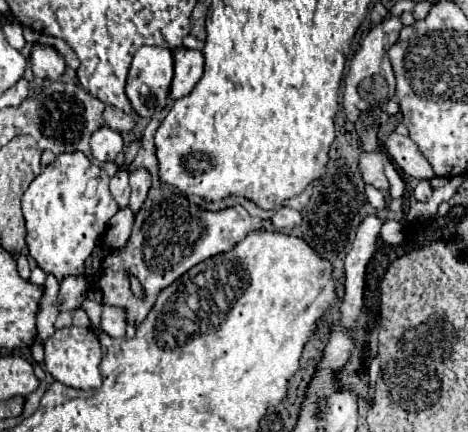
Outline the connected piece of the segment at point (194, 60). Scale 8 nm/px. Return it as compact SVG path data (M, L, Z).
M180 47L174 51L174 79L170 85L170 97L186 97L204 73L204 57L200 51Z

